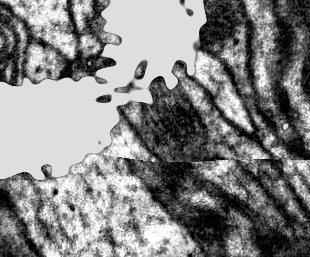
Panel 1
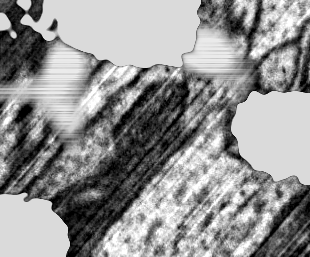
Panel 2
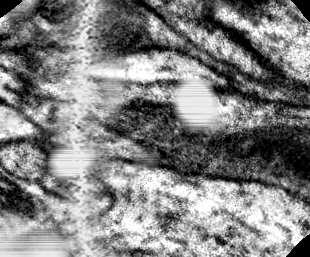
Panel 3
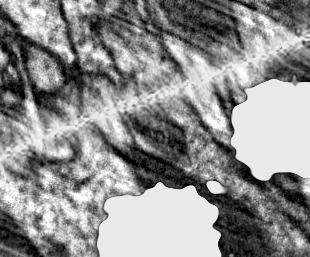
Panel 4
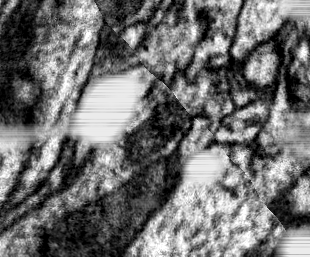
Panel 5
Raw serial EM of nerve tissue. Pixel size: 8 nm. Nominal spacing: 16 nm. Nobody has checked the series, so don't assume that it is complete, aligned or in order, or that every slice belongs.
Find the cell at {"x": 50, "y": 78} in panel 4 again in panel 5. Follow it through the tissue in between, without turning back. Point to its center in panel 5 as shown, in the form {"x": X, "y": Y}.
{"x": 258, "y": 74}

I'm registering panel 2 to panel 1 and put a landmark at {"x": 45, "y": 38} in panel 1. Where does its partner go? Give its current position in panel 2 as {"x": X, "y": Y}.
{"x": 282, "y": 39}

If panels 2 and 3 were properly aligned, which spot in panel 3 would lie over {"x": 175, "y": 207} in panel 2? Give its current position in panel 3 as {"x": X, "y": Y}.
{"x": 192, "y": 210}

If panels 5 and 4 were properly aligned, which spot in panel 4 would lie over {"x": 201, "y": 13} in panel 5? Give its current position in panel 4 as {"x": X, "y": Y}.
{"x": 106, "y": 21}

